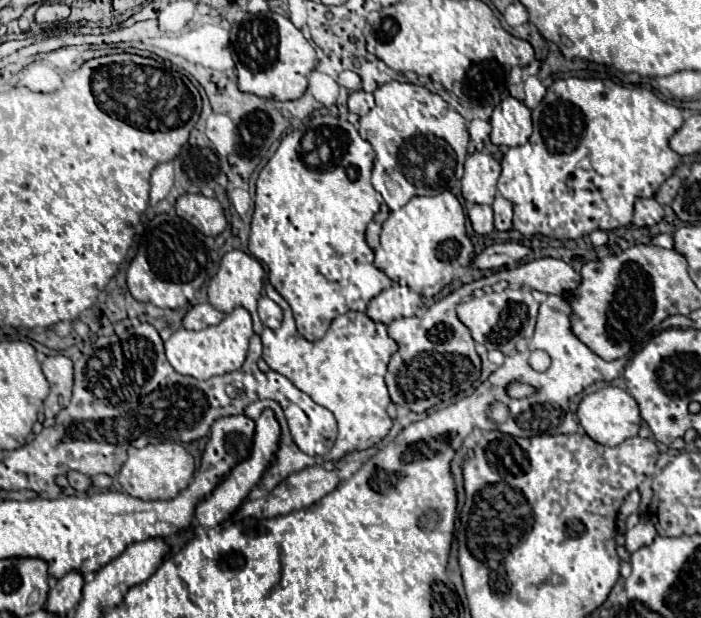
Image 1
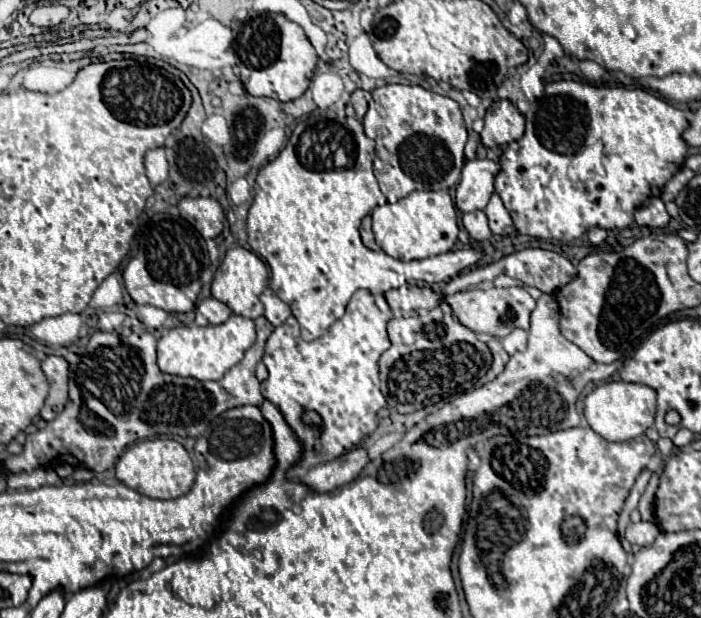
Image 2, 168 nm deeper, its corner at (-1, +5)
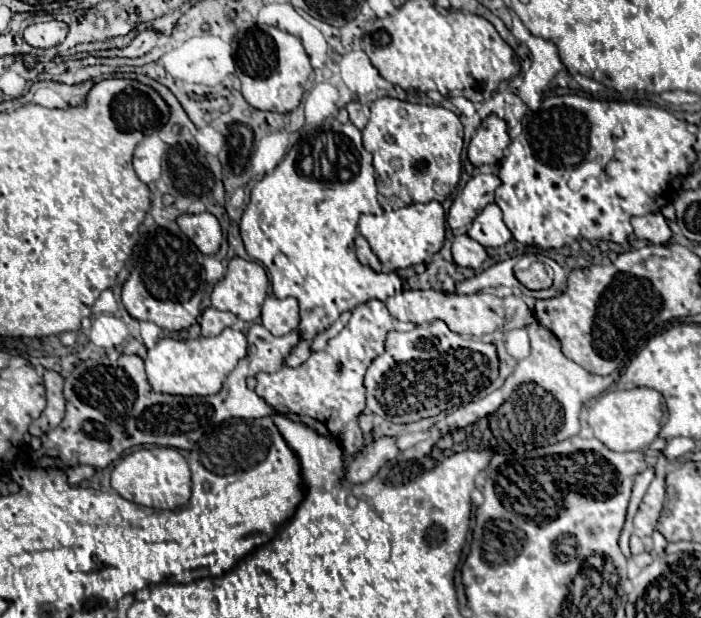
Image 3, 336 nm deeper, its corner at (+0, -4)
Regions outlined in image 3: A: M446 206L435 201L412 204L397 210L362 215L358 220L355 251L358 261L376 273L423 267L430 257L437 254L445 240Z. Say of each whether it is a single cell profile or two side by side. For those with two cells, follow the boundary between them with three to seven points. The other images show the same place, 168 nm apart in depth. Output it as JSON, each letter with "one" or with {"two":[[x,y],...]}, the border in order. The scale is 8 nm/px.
{"A":{"two":[[358,234],[365,239],[371,251],[381,263],[383,270]]}}

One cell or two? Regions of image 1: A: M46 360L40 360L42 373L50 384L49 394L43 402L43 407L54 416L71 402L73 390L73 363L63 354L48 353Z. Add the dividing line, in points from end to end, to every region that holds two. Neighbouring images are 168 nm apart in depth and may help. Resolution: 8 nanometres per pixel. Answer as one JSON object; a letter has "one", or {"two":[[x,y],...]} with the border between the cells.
{"A":"one"}

